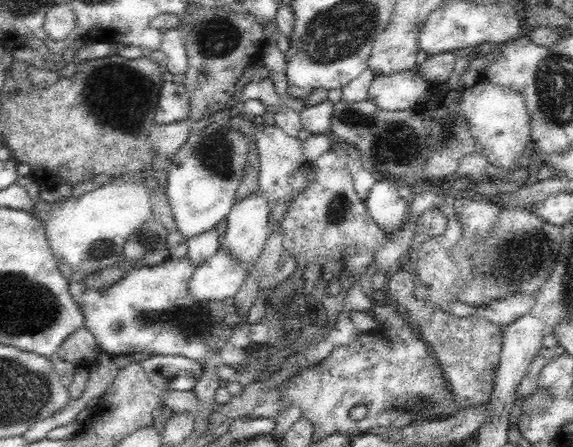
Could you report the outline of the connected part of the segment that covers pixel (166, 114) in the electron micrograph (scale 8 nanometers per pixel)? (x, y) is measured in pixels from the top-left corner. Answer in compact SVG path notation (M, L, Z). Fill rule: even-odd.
M164 83L159 93L158 109L154 113L155 124L186 121L190 111L189 95L181 83Z

